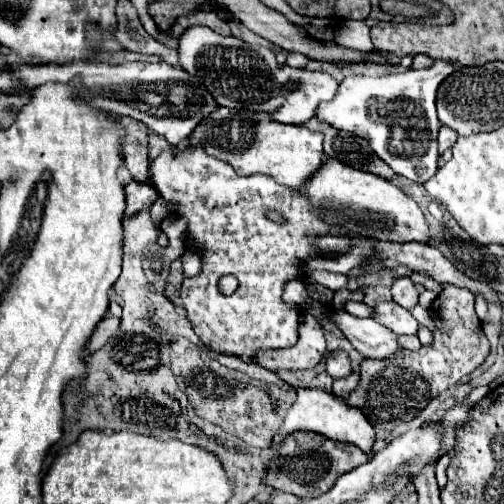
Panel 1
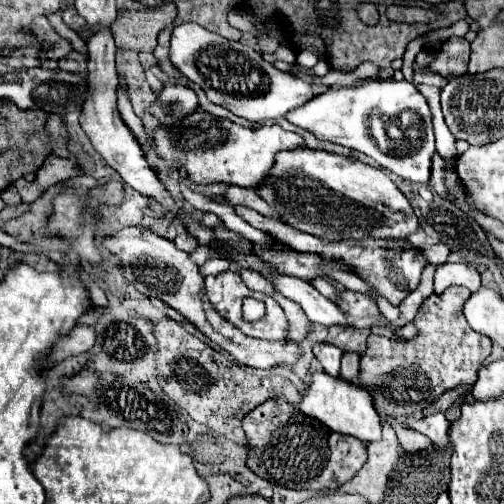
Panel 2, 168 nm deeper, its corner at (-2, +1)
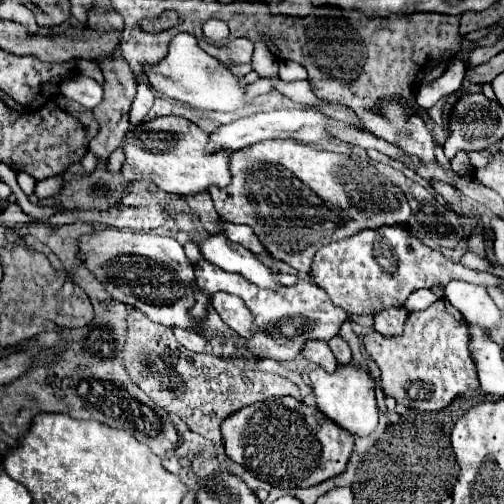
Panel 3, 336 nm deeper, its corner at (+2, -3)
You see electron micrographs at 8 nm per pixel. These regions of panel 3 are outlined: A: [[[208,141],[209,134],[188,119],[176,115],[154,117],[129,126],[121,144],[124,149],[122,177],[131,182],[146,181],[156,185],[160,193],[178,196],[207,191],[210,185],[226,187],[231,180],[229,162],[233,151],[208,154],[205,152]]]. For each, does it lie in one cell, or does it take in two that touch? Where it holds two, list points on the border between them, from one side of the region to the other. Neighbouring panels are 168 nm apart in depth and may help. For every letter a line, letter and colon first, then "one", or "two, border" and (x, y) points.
A: one

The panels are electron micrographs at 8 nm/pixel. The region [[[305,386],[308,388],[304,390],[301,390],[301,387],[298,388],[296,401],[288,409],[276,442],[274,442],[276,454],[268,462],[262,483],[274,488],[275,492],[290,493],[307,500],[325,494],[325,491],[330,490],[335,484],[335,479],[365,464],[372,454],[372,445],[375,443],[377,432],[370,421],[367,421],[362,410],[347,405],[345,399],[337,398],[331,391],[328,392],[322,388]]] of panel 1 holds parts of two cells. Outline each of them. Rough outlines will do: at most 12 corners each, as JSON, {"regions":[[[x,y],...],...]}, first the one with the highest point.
{"regions":[[[298,388],[276,442],[307,430],[372,454],[377,432],[331,391]],[[307,430],[274,442],[262,483],[305,500],[370,458]]]}

